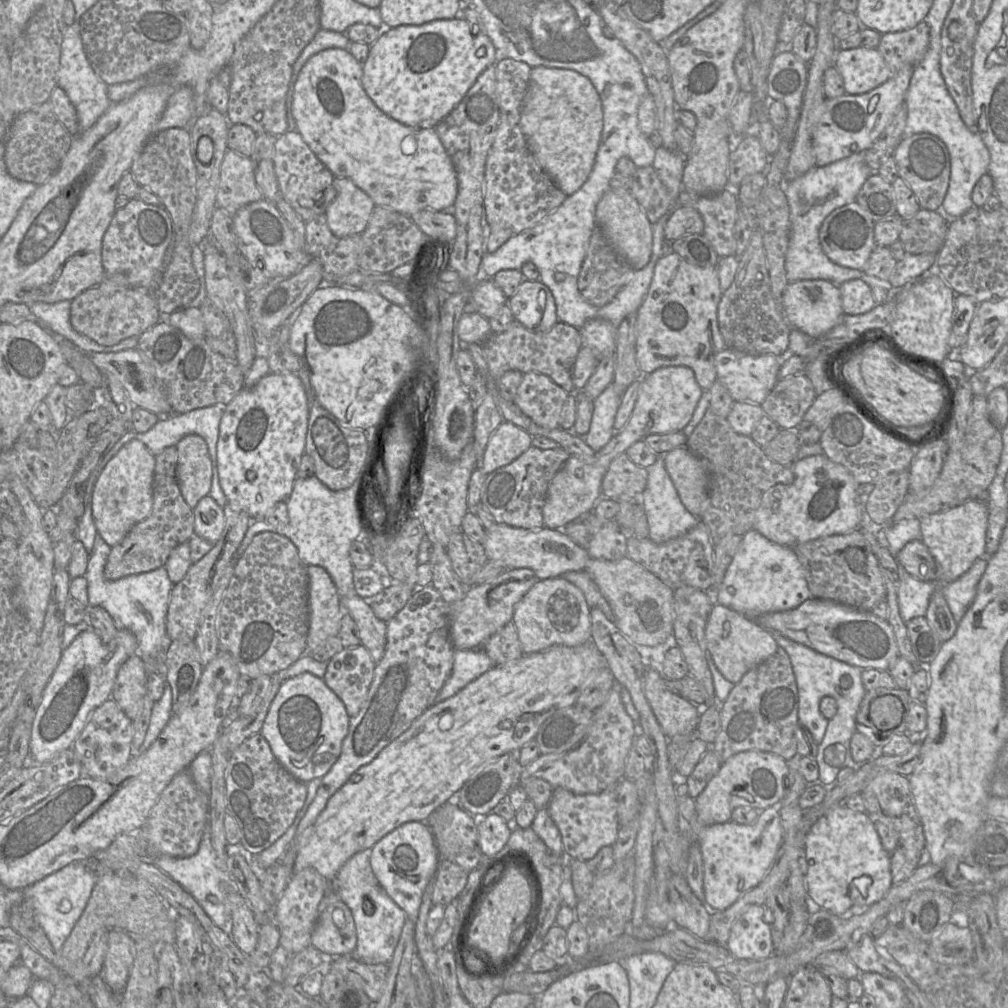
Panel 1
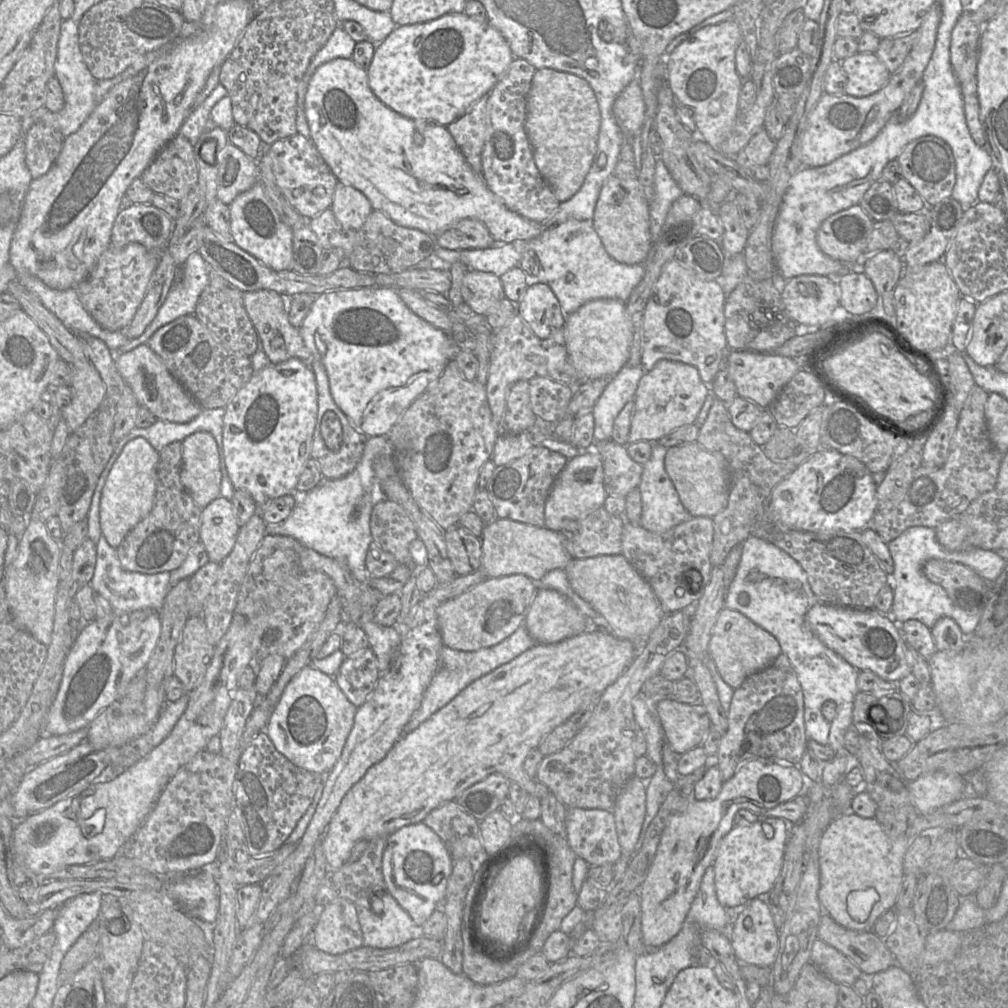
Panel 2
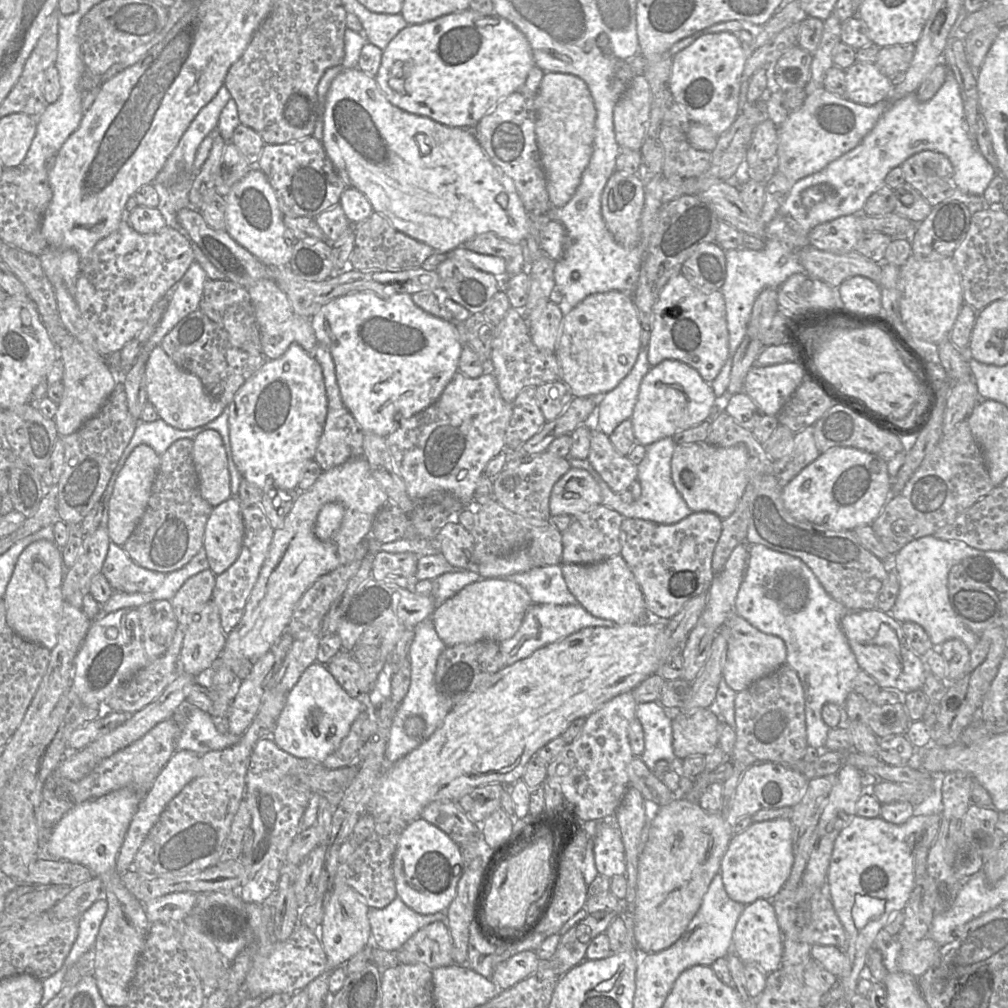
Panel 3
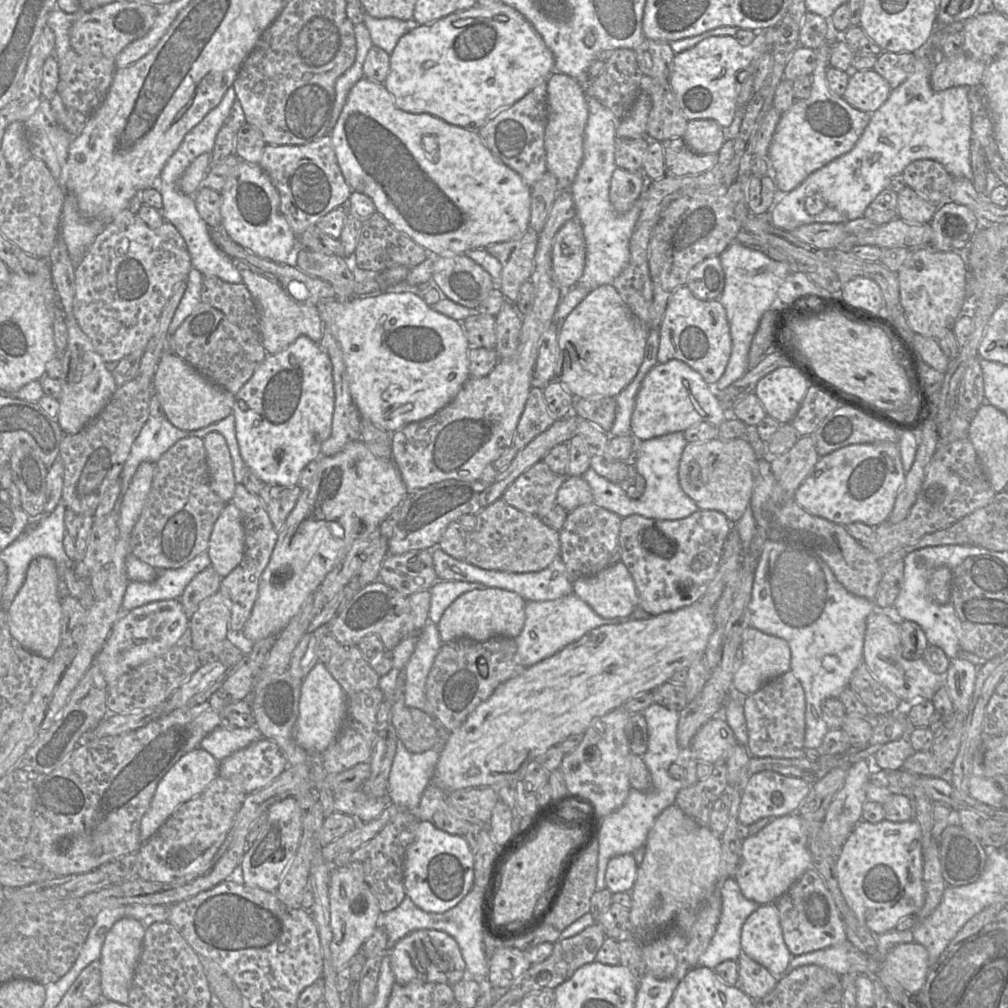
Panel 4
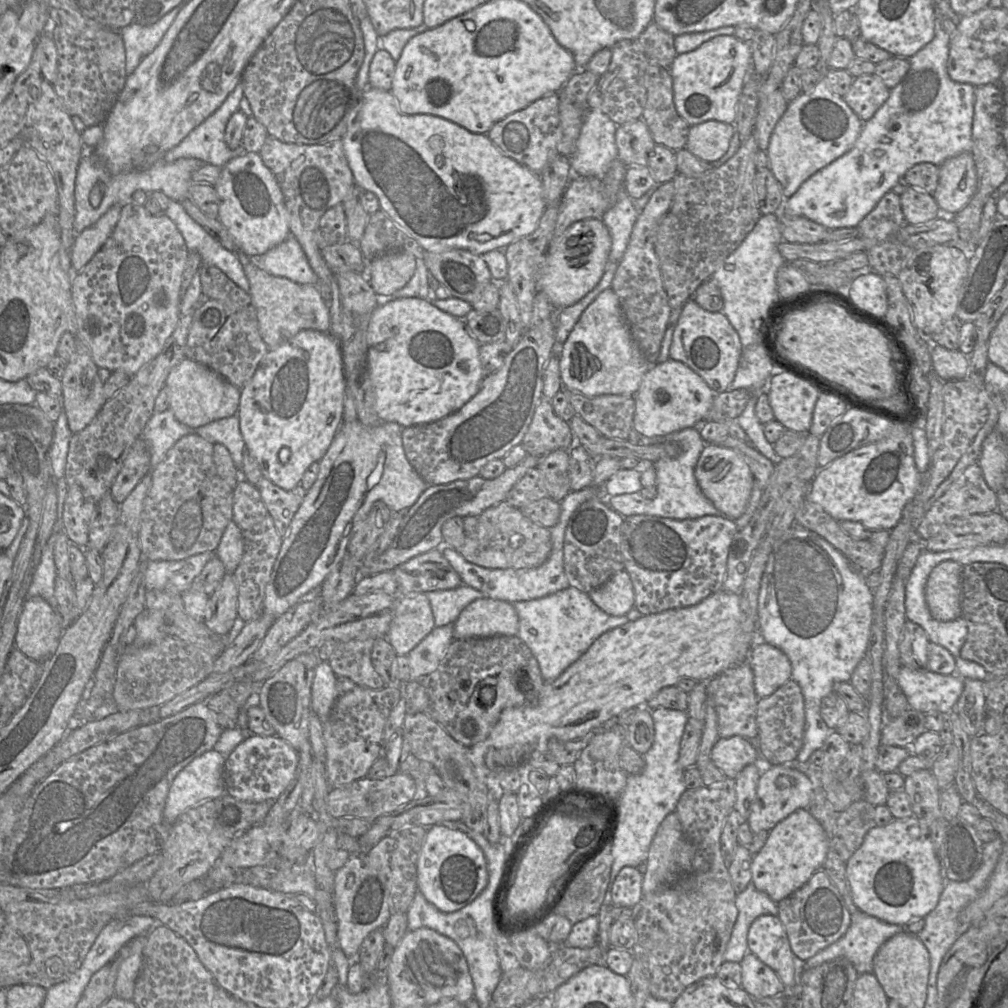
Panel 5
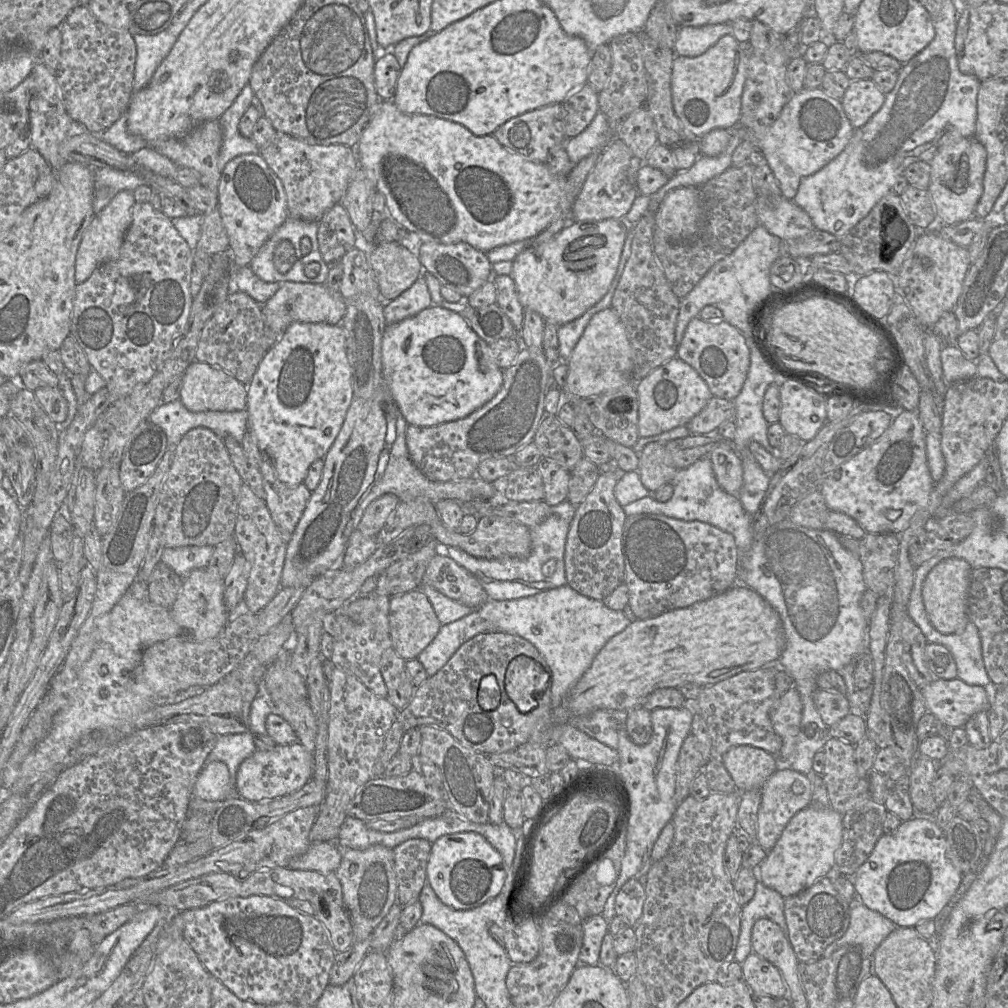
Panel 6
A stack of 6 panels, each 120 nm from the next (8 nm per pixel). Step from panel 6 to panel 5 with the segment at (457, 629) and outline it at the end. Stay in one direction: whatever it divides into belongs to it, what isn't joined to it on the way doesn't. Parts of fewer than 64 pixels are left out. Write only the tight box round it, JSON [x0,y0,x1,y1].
[407,624,454,680]

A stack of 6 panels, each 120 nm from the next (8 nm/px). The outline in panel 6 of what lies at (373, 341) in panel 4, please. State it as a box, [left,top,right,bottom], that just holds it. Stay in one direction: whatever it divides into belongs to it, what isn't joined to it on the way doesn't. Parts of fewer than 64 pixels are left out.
[382,305,503,426]

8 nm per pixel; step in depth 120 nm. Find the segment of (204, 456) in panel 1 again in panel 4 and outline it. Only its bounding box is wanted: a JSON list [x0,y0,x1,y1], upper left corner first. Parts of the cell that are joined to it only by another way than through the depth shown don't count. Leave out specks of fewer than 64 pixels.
[203,432,236,502]

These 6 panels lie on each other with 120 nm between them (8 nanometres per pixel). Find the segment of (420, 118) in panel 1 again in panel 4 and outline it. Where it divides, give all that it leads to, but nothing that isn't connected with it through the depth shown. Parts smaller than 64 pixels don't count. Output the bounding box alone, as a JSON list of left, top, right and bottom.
[383,3,553,131]

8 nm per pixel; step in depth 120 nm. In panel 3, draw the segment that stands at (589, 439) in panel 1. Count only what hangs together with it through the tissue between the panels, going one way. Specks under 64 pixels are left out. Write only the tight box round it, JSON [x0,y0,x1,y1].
[584,347,650,436]

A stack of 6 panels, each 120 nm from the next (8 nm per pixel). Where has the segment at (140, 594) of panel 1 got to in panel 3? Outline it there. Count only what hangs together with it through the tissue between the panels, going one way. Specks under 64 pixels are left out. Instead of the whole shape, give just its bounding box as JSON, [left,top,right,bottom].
[101,541,166,593]

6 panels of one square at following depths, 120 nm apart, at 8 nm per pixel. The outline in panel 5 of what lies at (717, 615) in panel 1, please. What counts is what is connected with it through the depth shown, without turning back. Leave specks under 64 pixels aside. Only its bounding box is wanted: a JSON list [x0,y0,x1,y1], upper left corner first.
[748,639,792,699]

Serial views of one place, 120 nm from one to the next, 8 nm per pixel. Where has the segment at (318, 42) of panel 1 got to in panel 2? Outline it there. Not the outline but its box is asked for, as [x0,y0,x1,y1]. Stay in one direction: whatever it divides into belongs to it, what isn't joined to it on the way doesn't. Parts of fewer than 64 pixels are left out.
[306,26,356,75]

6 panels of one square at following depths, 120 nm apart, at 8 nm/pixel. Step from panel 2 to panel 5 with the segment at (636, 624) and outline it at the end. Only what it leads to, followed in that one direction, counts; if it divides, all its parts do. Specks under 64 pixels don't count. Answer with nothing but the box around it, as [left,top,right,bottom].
[588,570,634,616]

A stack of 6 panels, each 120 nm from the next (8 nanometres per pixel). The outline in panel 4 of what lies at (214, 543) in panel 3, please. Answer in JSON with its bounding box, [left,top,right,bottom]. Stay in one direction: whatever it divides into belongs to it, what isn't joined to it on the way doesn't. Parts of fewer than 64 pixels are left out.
[207,502,244,578]

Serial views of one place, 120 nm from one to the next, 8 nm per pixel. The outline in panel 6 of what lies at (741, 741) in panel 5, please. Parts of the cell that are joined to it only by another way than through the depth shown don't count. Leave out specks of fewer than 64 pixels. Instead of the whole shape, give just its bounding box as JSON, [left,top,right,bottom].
[720,745,780,792]

